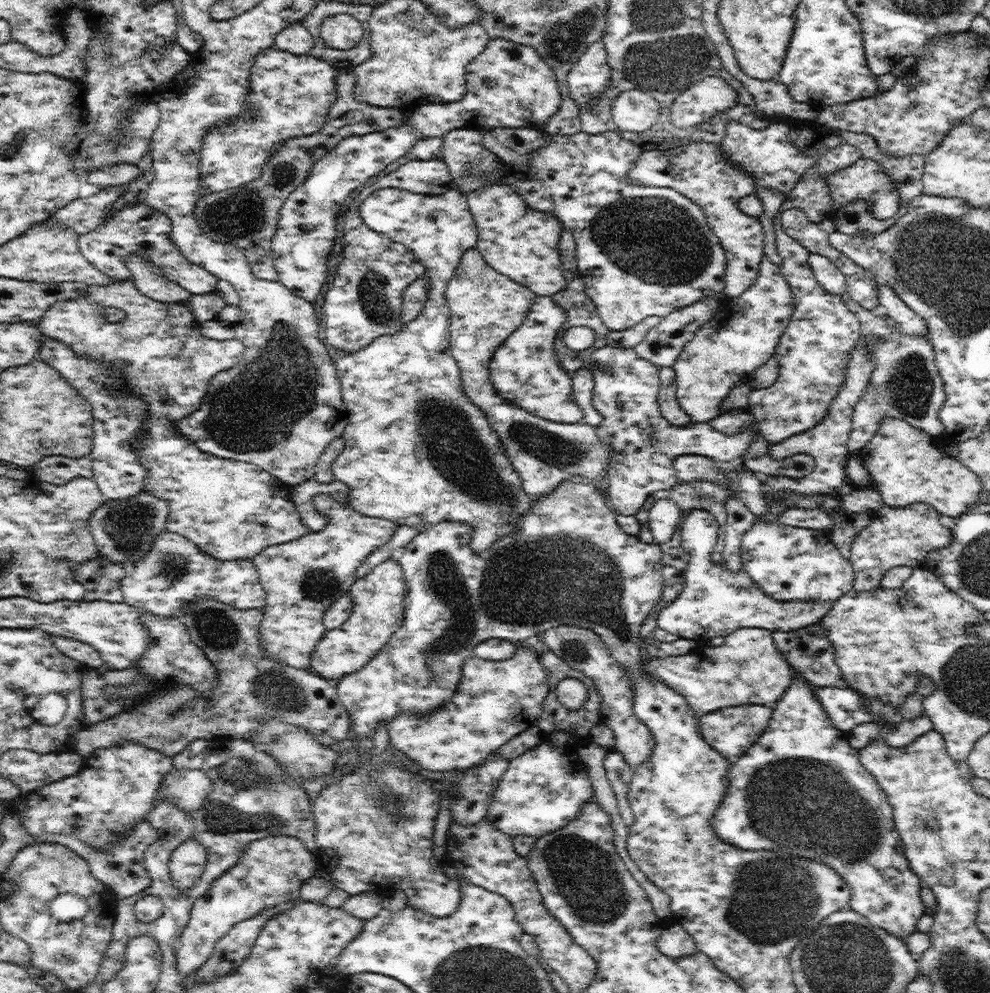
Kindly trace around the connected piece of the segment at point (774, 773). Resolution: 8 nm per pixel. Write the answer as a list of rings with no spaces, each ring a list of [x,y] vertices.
[[[793,670],[799,684],[785,688],[785,694],[771,710],[771,722],[759,736],[759,740],[729,768],[729,788],[723,796],[715,818],[715,834],[747,852],[763,850],[793,850],[807,860],[821,860],[831,866],[851,888],[851,900],[847,908],[859,912],[869,924],[901,938],[903,942],[911,932],[917,932],[917,920],[925,914],[921,900],[921,880],[909,868],[901,836],[893,822],[893,808],[863,764],[859,762],[859,750],[849,744],[849,736],[843,730],[835,730],[833,722],[825,716],[809,682]]]

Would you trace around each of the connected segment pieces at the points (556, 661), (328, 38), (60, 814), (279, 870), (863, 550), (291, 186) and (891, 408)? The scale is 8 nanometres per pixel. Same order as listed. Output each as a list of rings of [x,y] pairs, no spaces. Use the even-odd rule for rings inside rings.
[[[547,650],[545,654],[539,654],[539,660],[541,660],[541,666],[543,666],[545,672],[547,672],[547,678],[549,678],[549,692],[547,692],[547,698],[543,700],[543,708],[541,708],[541,712],[539,712],[537,720],[535,720],[537,728],[539,728],[543,734],[551,734],[551,732],[555,732],[555,730],[563,730],[563,732],[569,732],[571,736],[575,736],[575,740],[587,736],[589,730],[601,722],[601,716],[599,716],[601,696],[599,696],[595,684],[593,684],[593,680],[587,678],[583,672],[577,672],[575,668],[571,668],[569,664],[565,664],[557,654],[553,654],[553,652],[549,652],[549,650]],[[565,678],[581,680],[581,682],[587,686],[587,692],[589,692],[585,704],[583,704],[579,710],[575,710],[575,712],[571,712],[569,708],[563,708],[561,702],[559,702],[559,698],[557,698],[557,694],[555,694],[555,686],[557,686],[561,680],[565,680]]]
[[[335,14],[321,22],[319,34],[325,46],[335,50],[351,50],[363,40],[363,26],[355,16]]]
[[[127,740],[113,748],[101,748],[87,760],[83,772],[23,796],[27,798],[23,824],[35,838],[45,834],[79,836],[83,842],[95,846],[95,850],[105,852],[111,846],[119,846],[139,822],[147,822],[159,794],[159,784],[173,768],[173,758],[141,742]]]
[[[279,834],[251,842],[239,862],[229,868],[221,878],[217,878],[211,890],[193,904],[191,920],[187,922],[175,948],[177,968],[181,976],[193,976],[193,972],[197,972],[207,962],[217,940],[221,940],[235,924],[261,914],[261,910],[265,908],[297,900],[301,884],[309,880],[315,870],[315,856],[305,848],[299,838]]]
[[[909,504],[905,508],[881,506],[871,514],[871,524],[865,526],[851,542],[851,566],[853,566],[853,592],[877,590],[885,572],[891,568],[917,568],[923,566],[927,554],[935,548],[947,548],[953,534],[941,526],[939,512],[929,504]]]
[[[343,70],[335,76],[335,94],[337,100],[331,104],[329,116],[325,126],[309,136],[299,136],[293,140],[283,142],[275,148],[271,158],[267,158],[267,164],[263,166],[259,178],[241,184],[237,188],[229,188],[223,192],[207,194],[203,200],[195,204],[195,220],[197,226],[211,238],[213,242],[235,246],[243,252],[245,260],[249,262],[249,268],[253,276],[269,282],[277,282],[279,274],[273,268],[273,254],[271,254],[271,240],[277,230],[279,222],[279,210],[287,196],[305,182],[309,170],[313,164],[327,156],[341,140],[349,136],[363,136],[369,132],[385,132],[393,130],[399,124],[407,122],[411,112],[401,112],[397,108],[371,108],[369,104],[361,104],[353,100],[353,88],[355,88],[355,74],[351,70]]]
[[[891,322],[889,326],[891,334],[887,336],[887,340],[867,340],[873,356],[873,372],[865,394],[853,408],[853,430],[847,442],[851,454],[859,452],[871,440],[871,436],[877,434],[881,420],[887,416],[895,420],[905,420],[909,426],[919,428],[933,438],[943,434],[943,424],[939,422],[939,408],[945,402],[945,390],[939,378],[939,368],[935,368],[933,344],[929,342],[929,338],[901,334],[897,330],[899,326],[893,326]]]

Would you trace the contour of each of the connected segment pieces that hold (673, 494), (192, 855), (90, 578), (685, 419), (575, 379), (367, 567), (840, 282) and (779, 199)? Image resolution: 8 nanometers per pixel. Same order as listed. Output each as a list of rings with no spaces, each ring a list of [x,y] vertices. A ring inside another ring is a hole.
[[[729,478],[725,480],[727,484],[713,484],[709,480],[695,480],[689,484],[675,484],[673,488],[667,490],[669,498],[673,498],[673,502],[677,502],[677,506],[681,506],[681,520],[685,518],[685,514],[691,514],[691,510],[707,510],[715,516],[717,524],[719,524],[719,536],[717,536],[717,544],[713,546],[711,552],[711,560],[713,562],[721,562],[723,558],[723,548],[725,548],[725,536],[723,536],[723,524],[727,520],[727,510],[725,504],[731,498],[731,484],[735,484],[737,488],[737,478]]]
[[[185,840],[169,858],[169,876],[179,892],[195,888],[207,866],[207,848],[197,840]]]
[[[109,556],[87,560],[85,564],[73,570],[73,576],[87,588],[85,602],[95,602],[95,600],[125,602],[121,582],[127,576],[127,568],[115,564]]]
[[[657,366],[659,368],[659,412],[667,420],[667,424],[673,426],[685,426],[691,422],[691,418],[679,408],[677,404],[677,382],[675,382],[675,372],[669,366]]]
[[[581,368],[575,374],[571,374],[571,388],[573,388],[575,402],[583,412],[581,422],[597,428],[603,418],[593,406],[593,398],[591,398],[593,396],[593,376],[591,376],[591,372],[587,368]]]
[[[401,526],[401,528],[397,528],[395,530],[395,534],[393,534],[393,538],[387,542],[387,544],[383,544],[383,546],[379,546],[379,548],[375,548],[375,552],[371,552],[369,556],[367,556],[367,560],[355,570],[355,578],[357,580],[361,580],[361,578],[365,578],[375,566],[379,566],[381,562],[385,562],[385,560],[389,560],[391,558],[391,552],[393,552],[393,548],[405,548],[419,532],[421,532],[423,528],[409,528],[409,526]]]
[[[811,252],[807,262],[809,262],[811,270],[813,270],[815,280],[819,282],[819,286],[821,286],[825,292],[829,292],[829,294],[833,294],[833,296],[843,296],[843,294],[847,292],[845,274],[839,272],[839,268],[837,268],[831,260],[827,260],[827,258],[821,256],[821,254]]]
[[[757,188],[757,192],[761,202],[763,202],[763,214],[759,216],[759,222],[761,222],[761,228],[763,228],[763,234],[765,234],[765,258],[769,258],[773,264],[781,264],[781,256],[777,252],[777,244],[775,244],[775,230],[773,230],[773,222],[775,222],[775,216],[779,214],[779,208],[785,200],[785,194],[777,192],[777,190],[771,190],[771,188]]]

